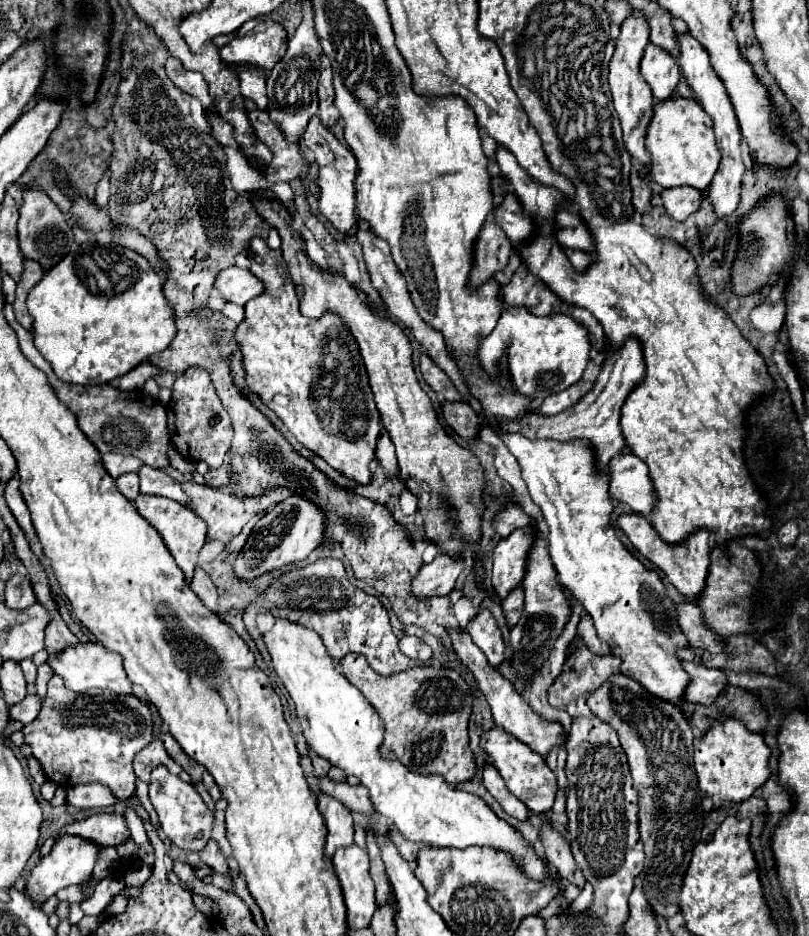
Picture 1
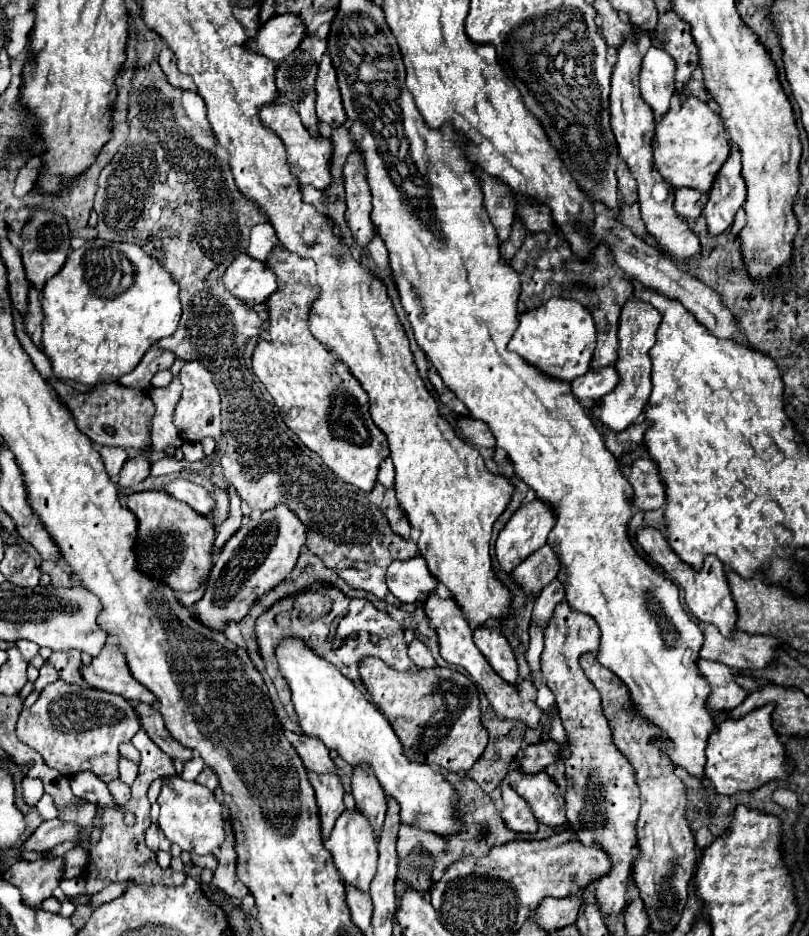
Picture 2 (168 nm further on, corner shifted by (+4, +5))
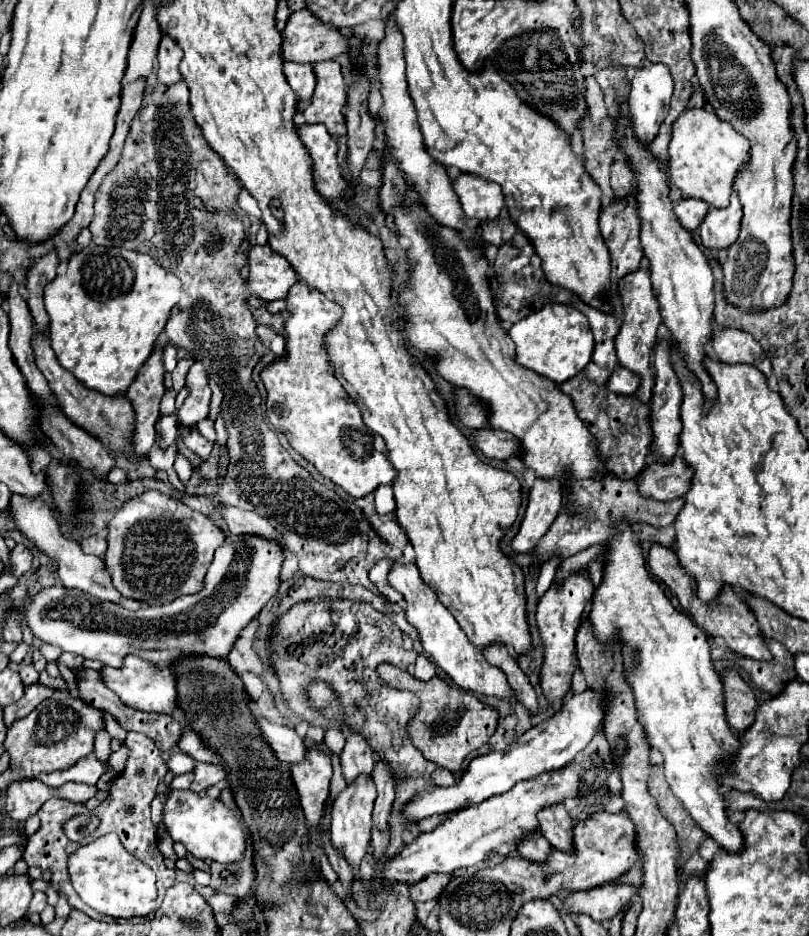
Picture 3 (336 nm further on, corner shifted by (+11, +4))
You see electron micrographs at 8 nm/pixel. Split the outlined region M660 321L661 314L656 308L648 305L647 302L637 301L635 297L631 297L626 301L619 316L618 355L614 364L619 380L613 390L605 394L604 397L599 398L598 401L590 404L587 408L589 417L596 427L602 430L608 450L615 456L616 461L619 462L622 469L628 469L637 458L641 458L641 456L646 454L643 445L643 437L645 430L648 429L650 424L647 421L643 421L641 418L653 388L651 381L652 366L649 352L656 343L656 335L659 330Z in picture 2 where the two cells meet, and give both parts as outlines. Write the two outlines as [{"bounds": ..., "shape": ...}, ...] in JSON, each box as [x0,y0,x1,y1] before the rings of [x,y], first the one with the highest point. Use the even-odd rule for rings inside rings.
[{"bounds":[588,297,661,432],"shape":[[[631,297],[622,307],[618,327],[618,355],[614,364],[618,382],[613,390],[588,406],[589,417],[597,428],[623,432],[641,420],[652,390],[650,349],[656,343],[661,314],[648,305]]]},{"bounds":[602,419,649,469],"shape":[[[641,419],[623,432],[612,433],[610,429],[605,428],[602,430],[608,450],[615,456],[622,469],[628,469],[637,458],[646,454],[643,437],[649,425]]]}]

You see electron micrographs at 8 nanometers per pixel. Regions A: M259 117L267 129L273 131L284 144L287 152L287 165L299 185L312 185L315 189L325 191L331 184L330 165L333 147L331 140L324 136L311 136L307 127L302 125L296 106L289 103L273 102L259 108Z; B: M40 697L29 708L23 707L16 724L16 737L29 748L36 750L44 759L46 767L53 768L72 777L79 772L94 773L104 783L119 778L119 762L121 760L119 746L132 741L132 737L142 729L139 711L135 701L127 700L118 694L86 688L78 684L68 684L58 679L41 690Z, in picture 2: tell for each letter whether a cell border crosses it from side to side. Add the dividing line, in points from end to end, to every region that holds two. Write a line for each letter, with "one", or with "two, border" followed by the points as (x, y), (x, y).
A: one
B: one

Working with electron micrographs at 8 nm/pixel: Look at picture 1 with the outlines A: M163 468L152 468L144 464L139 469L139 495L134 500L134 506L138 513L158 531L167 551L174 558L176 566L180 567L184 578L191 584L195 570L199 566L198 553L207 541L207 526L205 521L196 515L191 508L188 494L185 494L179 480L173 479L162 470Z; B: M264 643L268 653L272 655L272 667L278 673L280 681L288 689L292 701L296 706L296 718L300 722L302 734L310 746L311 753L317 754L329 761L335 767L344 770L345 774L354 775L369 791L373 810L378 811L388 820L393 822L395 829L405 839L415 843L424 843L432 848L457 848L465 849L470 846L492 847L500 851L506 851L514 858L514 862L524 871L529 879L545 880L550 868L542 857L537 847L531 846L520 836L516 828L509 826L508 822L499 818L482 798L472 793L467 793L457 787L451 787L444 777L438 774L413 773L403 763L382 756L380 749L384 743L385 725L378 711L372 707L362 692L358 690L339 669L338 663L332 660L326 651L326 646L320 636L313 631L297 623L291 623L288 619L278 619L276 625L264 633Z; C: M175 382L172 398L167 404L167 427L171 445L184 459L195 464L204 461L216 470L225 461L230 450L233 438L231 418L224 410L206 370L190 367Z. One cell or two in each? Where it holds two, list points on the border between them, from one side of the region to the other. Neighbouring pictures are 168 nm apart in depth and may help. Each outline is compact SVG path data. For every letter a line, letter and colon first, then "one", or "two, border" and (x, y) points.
A: two, border (139, 494), (166, 496), (190, 507)
B: one
C: one

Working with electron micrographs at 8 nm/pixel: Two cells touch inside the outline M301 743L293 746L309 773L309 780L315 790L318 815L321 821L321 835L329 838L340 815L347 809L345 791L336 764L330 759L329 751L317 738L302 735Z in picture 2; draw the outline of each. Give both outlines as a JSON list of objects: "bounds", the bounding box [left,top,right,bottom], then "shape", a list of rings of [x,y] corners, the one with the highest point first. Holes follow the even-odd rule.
[{"bounds":[293,735,340,774],"shape":[[[302,735],[301,743],[293,746],[306,767],[307,773],[340,774],[336,764],[330,759],[329,751],[317,738]]]},{"bounds":[309,773,347,838],"shape":[[[309,773],[309,780],[315,790],[318,815],[321,821],[321,835],[329,838],[340,815],[347,809],[344,798],[345,791],[339,774]]]}]

